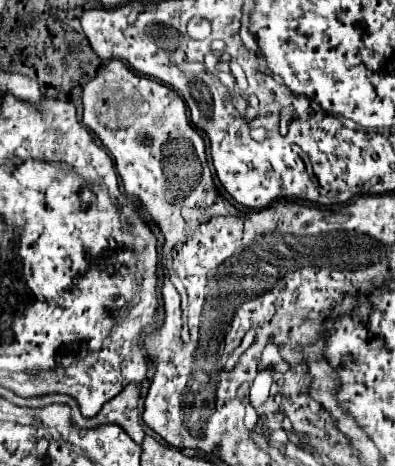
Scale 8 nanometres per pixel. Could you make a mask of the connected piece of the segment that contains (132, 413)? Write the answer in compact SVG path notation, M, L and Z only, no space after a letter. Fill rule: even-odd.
M132 383L126 389L122 389L122 393L118 393L112 401L108 401L96 417L84 417L80 413L80 407L76 405L72 407L72 419L74 419L74 425L78 427L98 427L104 423L116 423L136 443L142 443L146 433L140 423L138 401L140 401L140 383Z

